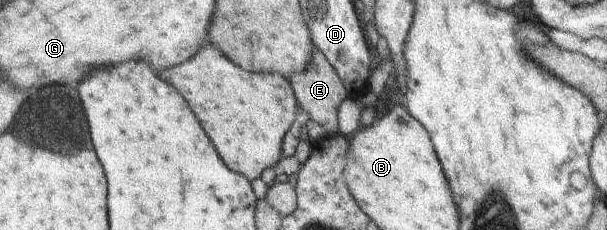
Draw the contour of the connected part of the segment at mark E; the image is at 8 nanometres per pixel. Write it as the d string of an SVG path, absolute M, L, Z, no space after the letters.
M313 48L312 58L307 69L301 73L293 74L289 80L294 87L295 95L298 97L298 102L302 109L313 120L328 129L330 135L337 135L340 131L338 111L340 105L347 99L348 91L336 69L325 57L325 54L319 48Z

